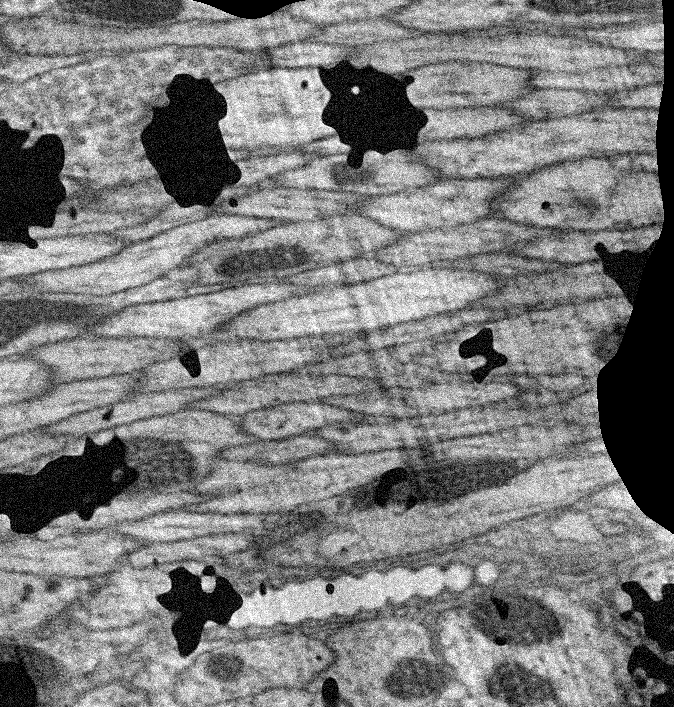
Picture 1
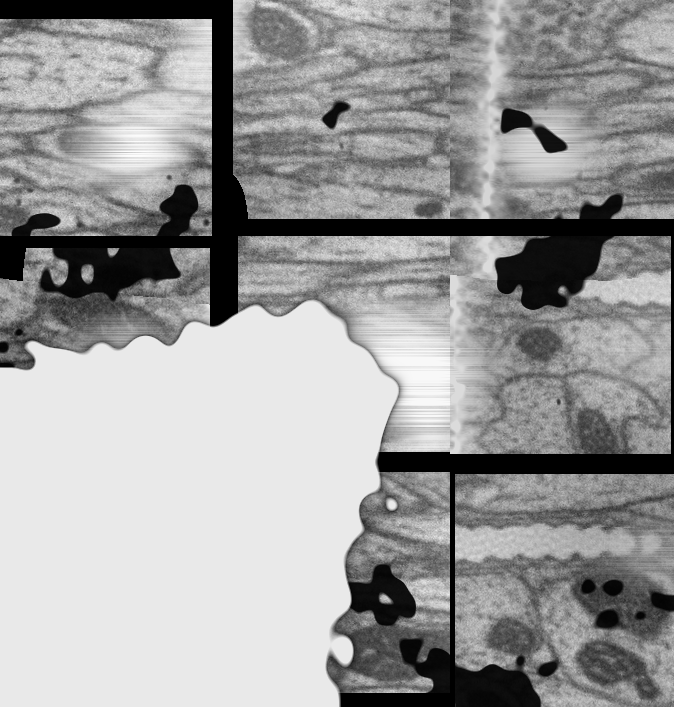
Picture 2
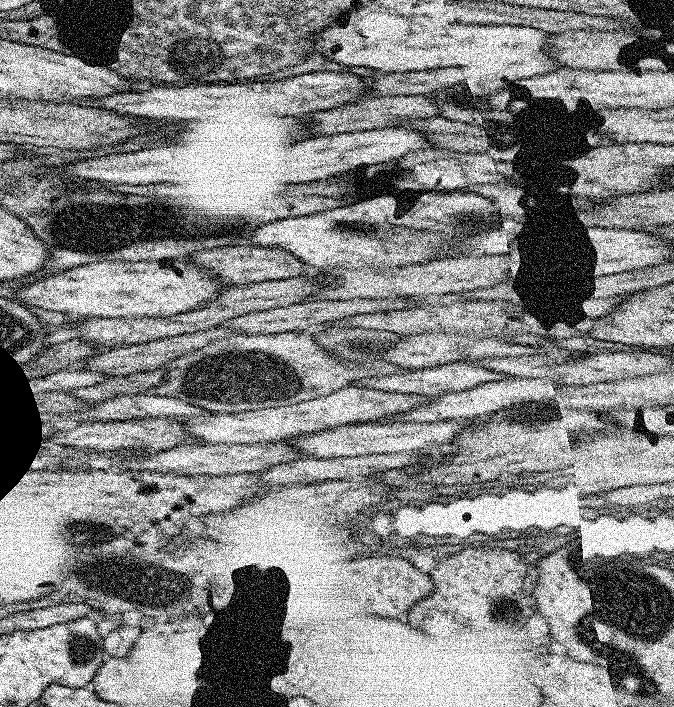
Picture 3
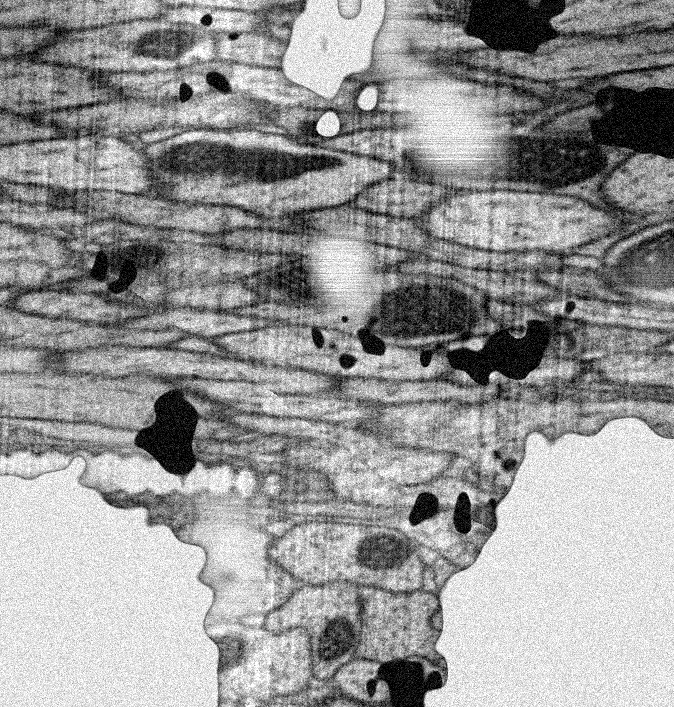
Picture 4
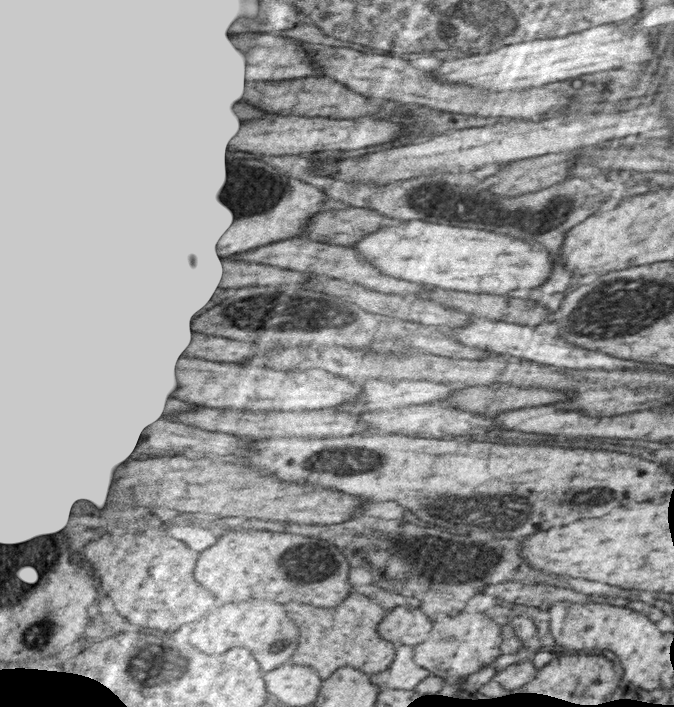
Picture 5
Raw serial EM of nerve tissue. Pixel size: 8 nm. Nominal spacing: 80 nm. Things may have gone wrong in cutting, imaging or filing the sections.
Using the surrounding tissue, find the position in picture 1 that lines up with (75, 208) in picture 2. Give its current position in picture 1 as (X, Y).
(355, 239)

